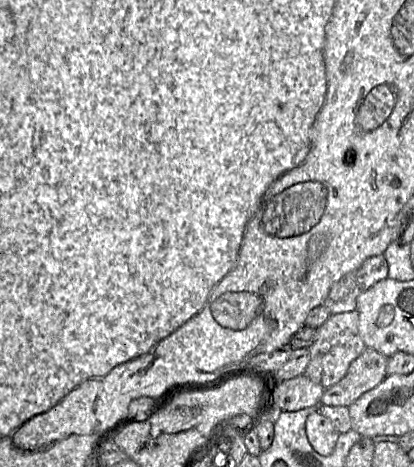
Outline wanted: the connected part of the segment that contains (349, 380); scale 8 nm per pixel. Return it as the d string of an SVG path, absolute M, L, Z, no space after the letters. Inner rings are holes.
M366 347L350 364L346 375L339 382L325 389L321 404L349 407L360 396L383 381L387 376L389 358Z

